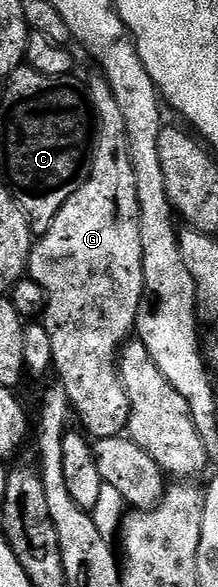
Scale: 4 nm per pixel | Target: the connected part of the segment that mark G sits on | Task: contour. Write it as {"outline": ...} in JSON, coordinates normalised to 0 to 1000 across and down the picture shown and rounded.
{"outline":[[[436,126],[385,143],[385,155],[440,213],[413,302],[349,330],[330,330],[330,337],[312,337],[312,344],[294,344],[275,365],[257,365],[211,397],[170,404],[138,424],[128,470],[211,496],[229,509],[211,518],[202,550],[239,581],[243,632],[266,634],[261,649],[312,664],[335,707],[381,722],[390,741],[459,751],[564,741],[596,721],[596,687],[541,642],[541,608],[560,588],[619,564],[633,523],[661,514],[661,433],[642,416],[642,337],[624,337],[624,290],[606,290],[569,193],[482,129]]]}

